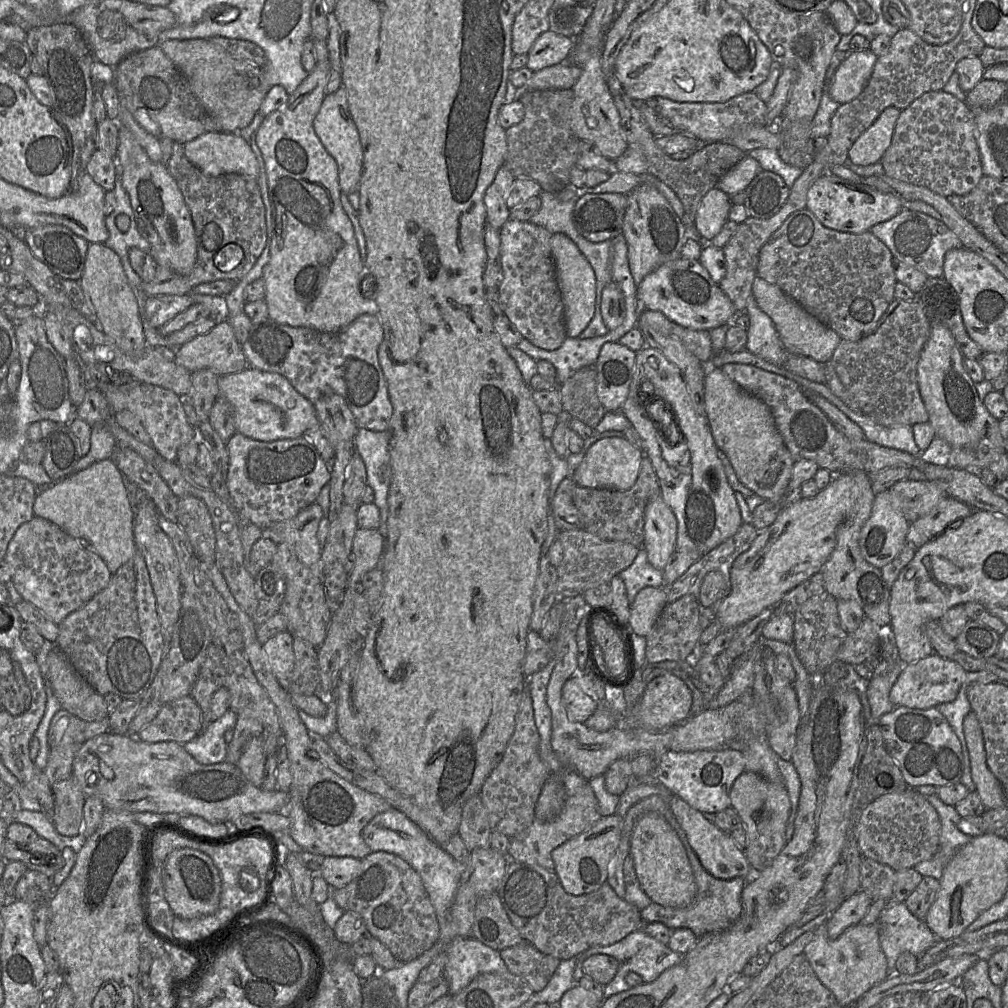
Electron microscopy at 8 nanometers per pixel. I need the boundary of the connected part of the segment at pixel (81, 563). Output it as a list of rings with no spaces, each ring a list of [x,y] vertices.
[[[37,516],[18,528],[9,542],[3,559],[12,569],[12,582],[23,600],[33,604],[58,625],[70,613],[79,609],[102,591],[112,576],[107,565],[98,554],[65,533],[56,524]]]

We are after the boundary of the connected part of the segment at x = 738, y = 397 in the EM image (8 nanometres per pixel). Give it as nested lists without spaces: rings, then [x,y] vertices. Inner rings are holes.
[[[721,368],[709,369],[704,380],[705,414],[715,443],[729,458],[739,481],[764,500],[778,501],[791,481],[795,460],[780,435],[770,408],[759,398],[743,391]]]

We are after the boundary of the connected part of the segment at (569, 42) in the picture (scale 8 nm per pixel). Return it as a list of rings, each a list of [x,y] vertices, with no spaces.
[[[550,30],[541,34],[528,52],[526,67],[537,72],[567,61],[574,49],[575,39]]]

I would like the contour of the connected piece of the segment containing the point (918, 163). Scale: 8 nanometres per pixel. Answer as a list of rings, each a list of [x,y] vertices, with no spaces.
[[[943,89],[924,93],[907,108],[901,110],[891,143],[880,162],[884,174],[890,178],[926,187],[945,197],[969,193],[984,175],[973,109]]]

